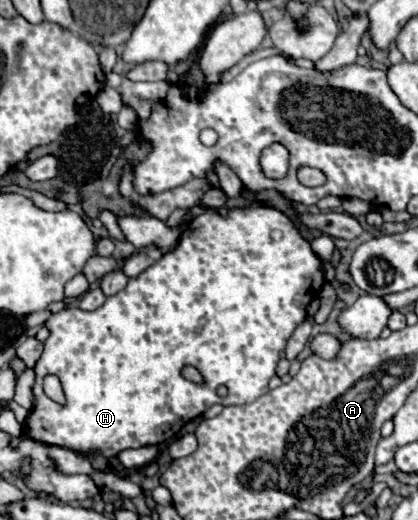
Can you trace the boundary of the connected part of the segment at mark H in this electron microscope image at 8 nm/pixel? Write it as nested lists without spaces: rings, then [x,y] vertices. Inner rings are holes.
[[[254,200],[252,204],[244,206],[244,208],[230,208],[226,216],[218,214],[218,212],[202,212],[200,216],[196,216],[188,228],[180,234],[178,244],[174,250],[166,252],[156,264],[152,264],[150,268],[146,268],[142,274],[134,276],[128,280],[128,286],[124,290],[120,290],[118,294],[106,298],[104,306],[100,306],[94,312],[86,312],[82,308],[66,308],[58,314],[54,314],[48,322],[46,328],[50,330],[48,340],[44,342],[44,352],[38,358],[34,372],[36,372],[36,382],[34,382],[34,396],[36,396],[36,408],[32,410],[30,418],[24,424],[24,432],[26,428],[30,432],[36,434],[44,434],[44,436],[32,436],[34,440],[40,440],[44,444],[58,444],[70,450],[76,450],[80,454],[90,454],[90,452],[100,452],[106,458],[116,456],[120,450],[126,448],[140,448],[140,446],[148,446],[148,444],[160,444],[166,440],[172,440],[180,434],[180,430],[194,418],[198,418],[204,410],[208,410],[214,404],[222,404],[222,406],[238,406],[238,404],[248,404],[254,402],[256,398],[260,398],[262,394],[268,392],[268,382],[276,372],[276,364],[280,360],[280,352],[286,350],[286,342],[288,338],[294,334],[294,330],[304,322],[306,318],[306,308],[312,302],[312,298],[316,298],[324,286],[326,278],[324,278],[324,266],[322,260],[314,254],[310,242],[306,238],[302,238],[302,234],[298,232],[298,228],[294,226],[294,222],[280,210]],[[184,366],[194,366],[200,370],[200,374],[204,376],[204,384],[194,384],[190,380],[186,380],[182,376],[182,368]],[[54,374],[60,378],[64,396],[66,396],[66,406],[56,404],[54,400],[50,400],[44,390],[42,390],[42,380]],[[224,384],[228,388],[228,396],[220,398],[216,394],[216,388]]]

